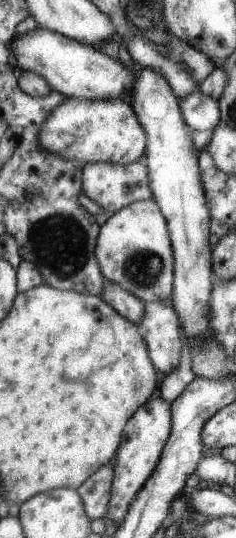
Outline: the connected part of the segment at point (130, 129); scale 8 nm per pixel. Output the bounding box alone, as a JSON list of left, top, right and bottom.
[38,97,146,165]

